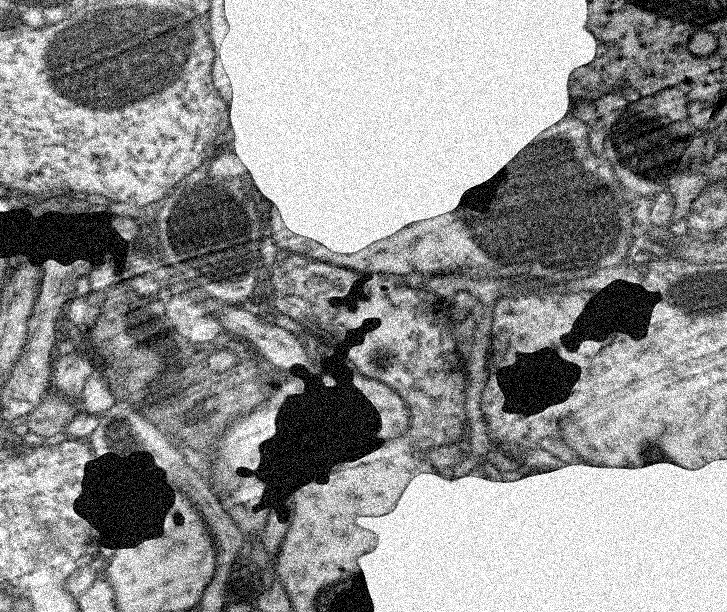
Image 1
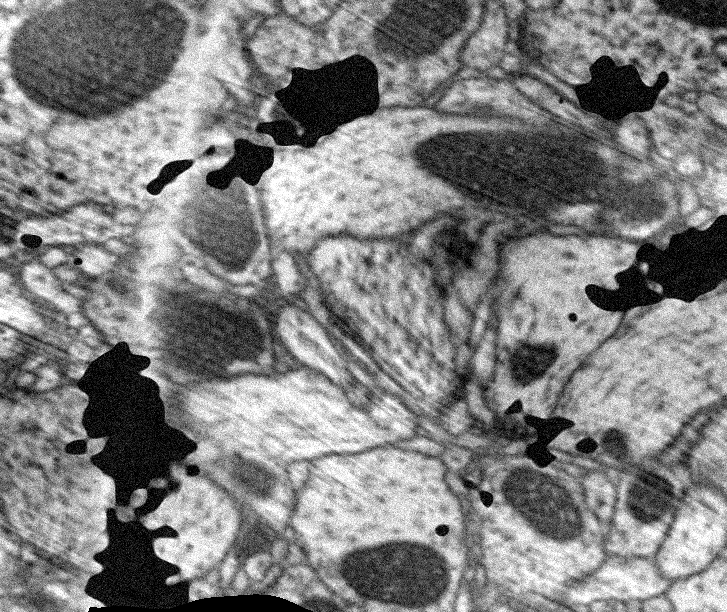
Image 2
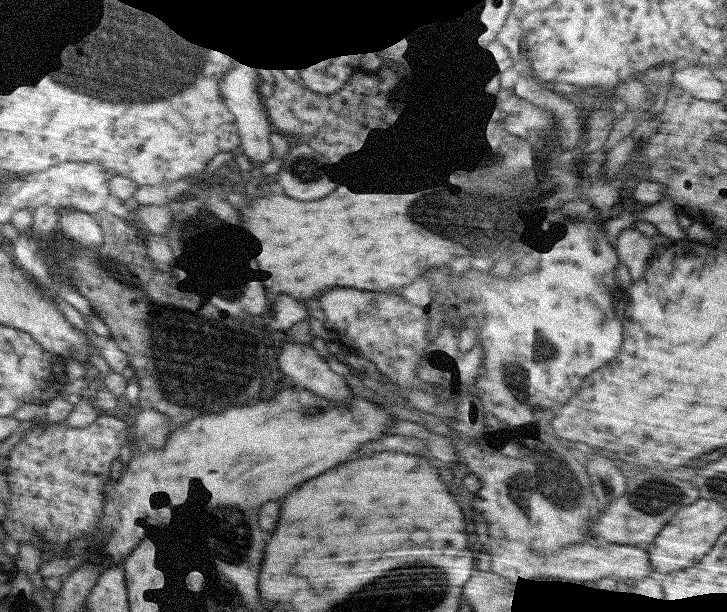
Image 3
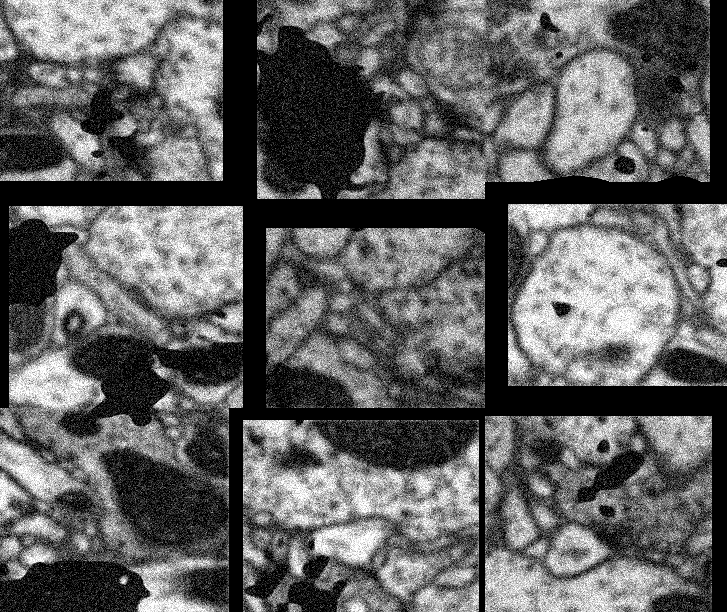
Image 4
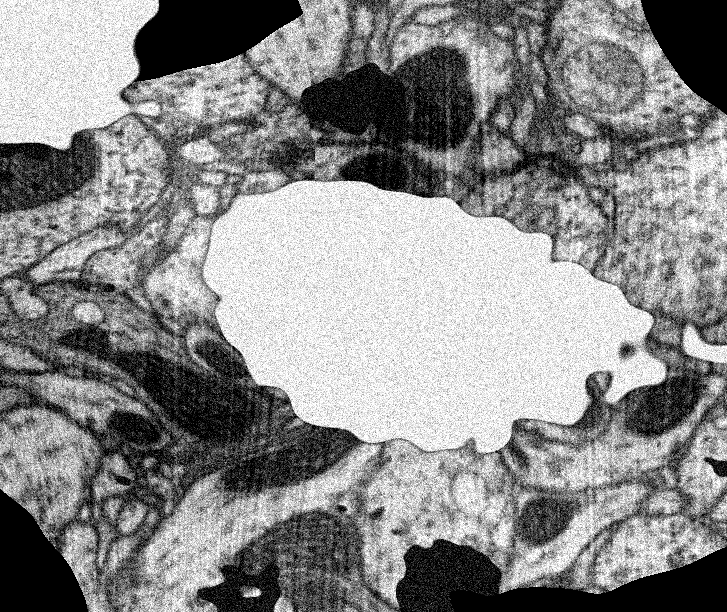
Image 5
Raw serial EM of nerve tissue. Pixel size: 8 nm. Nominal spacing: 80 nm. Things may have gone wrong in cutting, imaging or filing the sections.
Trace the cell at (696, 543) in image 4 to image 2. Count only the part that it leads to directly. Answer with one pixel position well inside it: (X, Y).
(486, 50)

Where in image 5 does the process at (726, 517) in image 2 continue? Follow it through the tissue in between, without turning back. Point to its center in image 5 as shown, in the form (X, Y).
(721, 446)

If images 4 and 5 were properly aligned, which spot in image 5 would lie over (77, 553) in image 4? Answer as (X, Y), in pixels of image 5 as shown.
(159, 490)

